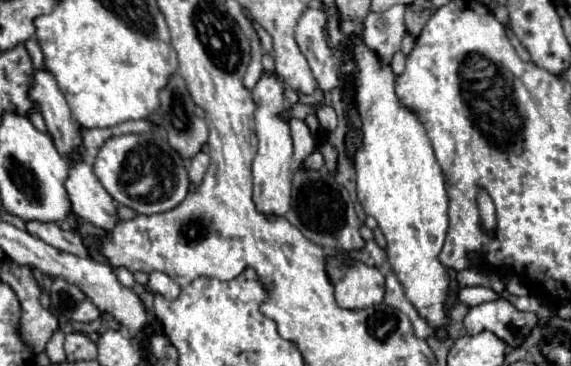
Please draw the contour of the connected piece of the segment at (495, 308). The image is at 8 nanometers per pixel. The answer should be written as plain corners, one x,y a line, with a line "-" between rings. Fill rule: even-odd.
504,297
470,307
470,311
464,317
464,327
468,335
490,331
498,339
502,339
510,349
518,349
526,341
534,325
536,325
534,313
518,311

